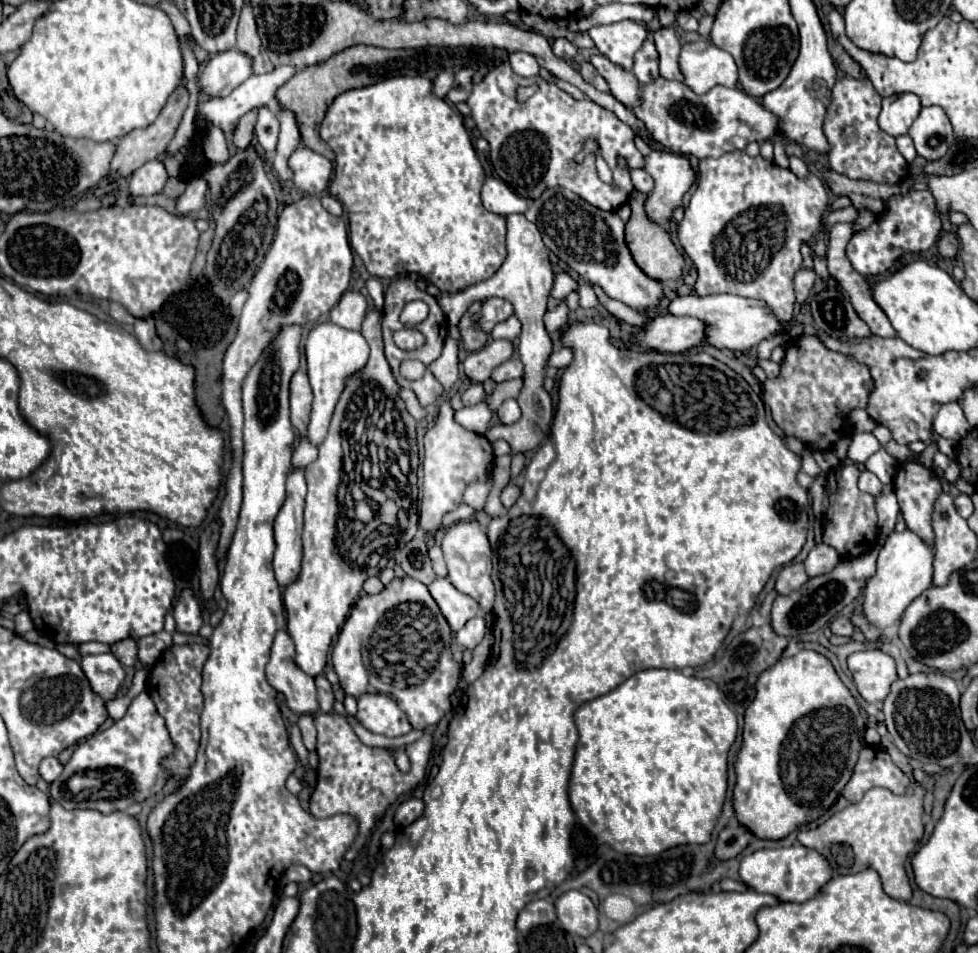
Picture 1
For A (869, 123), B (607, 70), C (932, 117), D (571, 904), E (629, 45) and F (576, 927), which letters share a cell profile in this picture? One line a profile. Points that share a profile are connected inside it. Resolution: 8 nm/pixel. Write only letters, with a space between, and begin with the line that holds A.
A
B
C
D F
E

